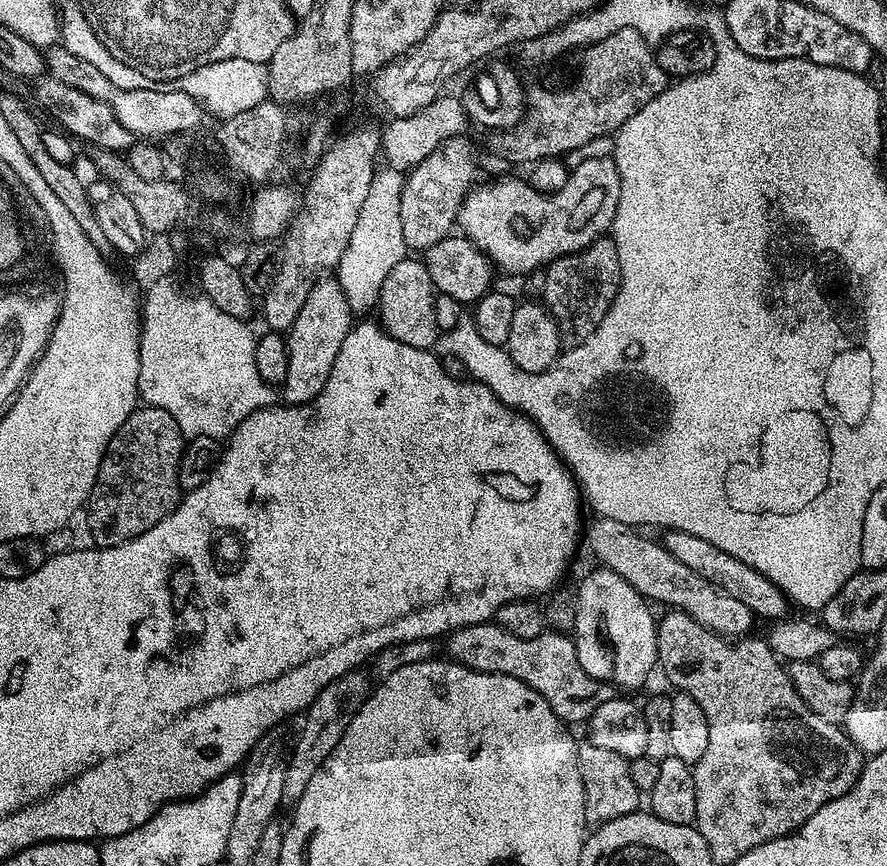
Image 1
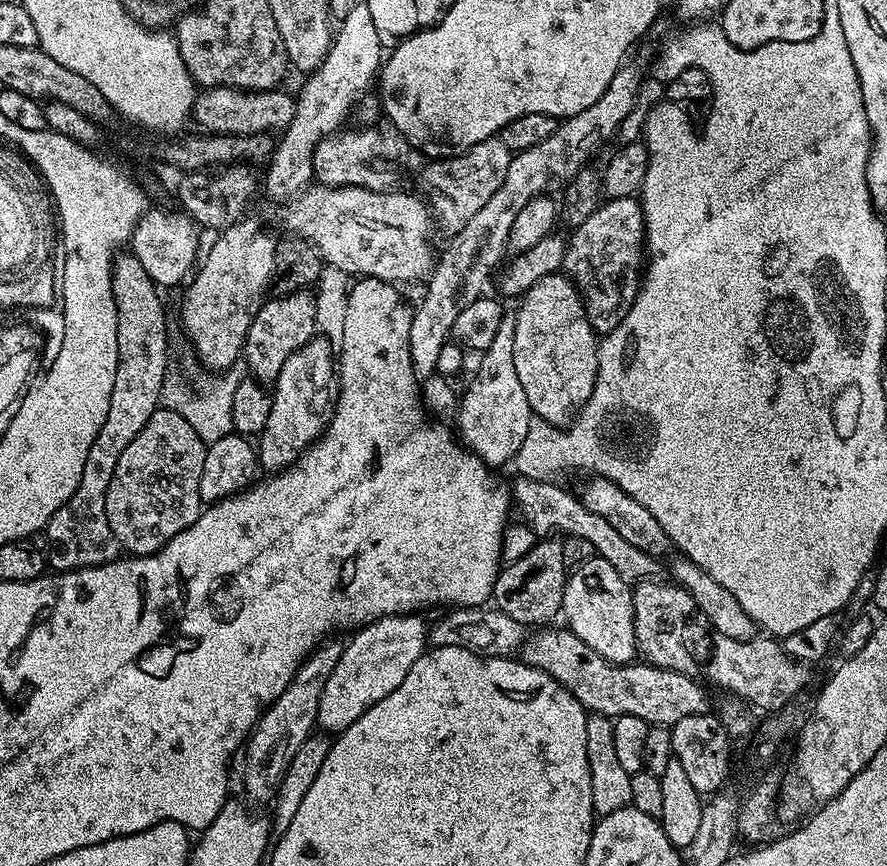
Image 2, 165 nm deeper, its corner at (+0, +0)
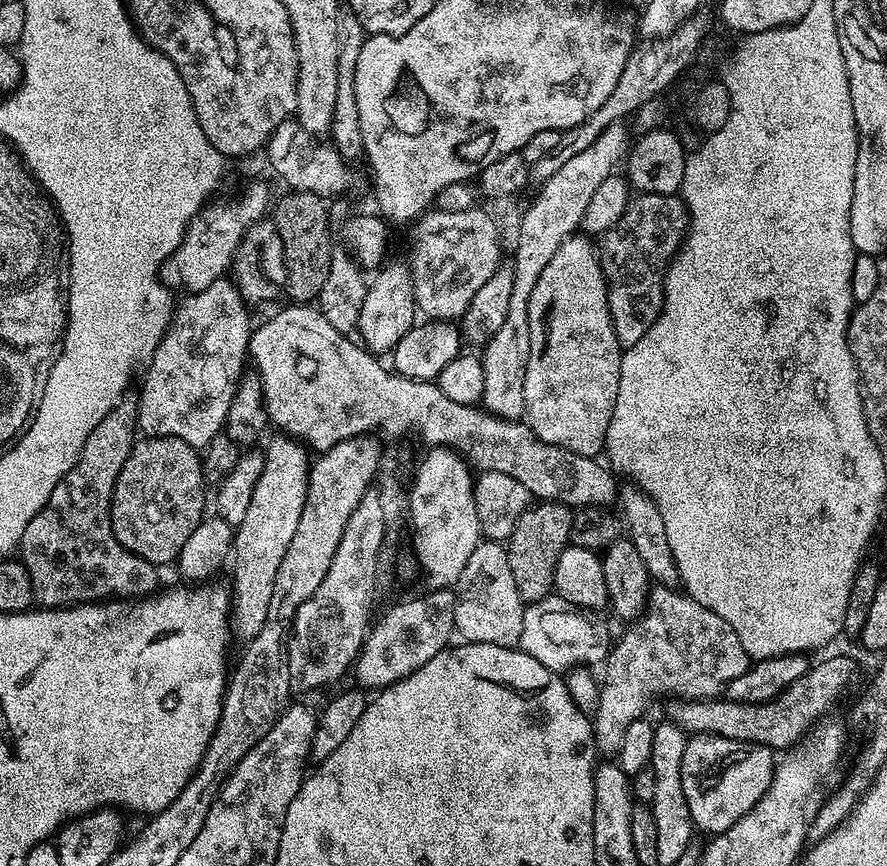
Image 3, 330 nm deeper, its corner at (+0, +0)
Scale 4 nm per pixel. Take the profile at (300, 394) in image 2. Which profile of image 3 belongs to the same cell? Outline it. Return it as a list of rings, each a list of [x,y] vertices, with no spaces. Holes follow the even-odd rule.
[[[276,434],[263,453],[262,478],[258,478],[258,486],[254,486],[246,518],[242,518],[242,522],[234,528],[230,628],[244,642],[256,636],[258,630],[262,630],[262,622],[266,622],[270,594],[274,594],[274,578],[278,578],[278,566],[282,566],[282,558],[286,558],[286,549],[290,542],[294,542],[294,530],[298,527],[303,503],[306,502],[310,467],[309,449],[291,436]]]

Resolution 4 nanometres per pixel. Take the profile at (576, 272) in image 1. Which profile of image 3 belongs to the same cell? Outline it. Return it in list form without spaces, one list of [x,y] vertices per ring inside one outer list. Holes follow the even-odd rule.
[[[641,192],[633,195],[628,202],[628,208],[622,214],[614,226],[610,226],[598,240],[598,255],[600,258],[600,269],[604,275],[604,281],[608,287],[608,309],[612,325],[616,331],[618,342],[624,348],[634,346],[654,326],[654,322],[664,309],[666,297],[666,277],[668,265],[672,263],[673,256],[680,251],[688,230],[688,207],[679,195],[663,196],[653,192]]]

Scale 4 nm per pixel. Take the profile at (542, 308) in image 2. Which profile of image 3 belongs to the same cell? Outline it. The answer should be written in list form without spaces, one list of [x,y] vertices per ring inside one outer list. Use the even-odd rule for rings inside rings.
[[[574,234],[542,270],[530,294],[530,354],[524,379],[524,416],[542,442],[593,458],[604,452],[606,430],[618,398],[622,346],[608,309],[608,287],[600,269],[598,248],[587,235]]]

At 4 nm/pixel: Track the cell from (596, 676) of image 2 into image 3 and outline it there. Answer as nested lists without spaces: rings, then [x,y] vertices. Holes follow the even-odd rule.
[[[832,656],[829,660],[813,663],[786,689],[781,696],[765,704],[739,704],[727,698],[707,700],[673,699],[668,708],[667,719],[685,734],[698,736],[721,736],[734,742],[762,744],[773,750],[787,750],[811,732],[814,725],[829,715],[828,712],[844,696],[844,691],[856,676],[856,664],[848,656]]]

